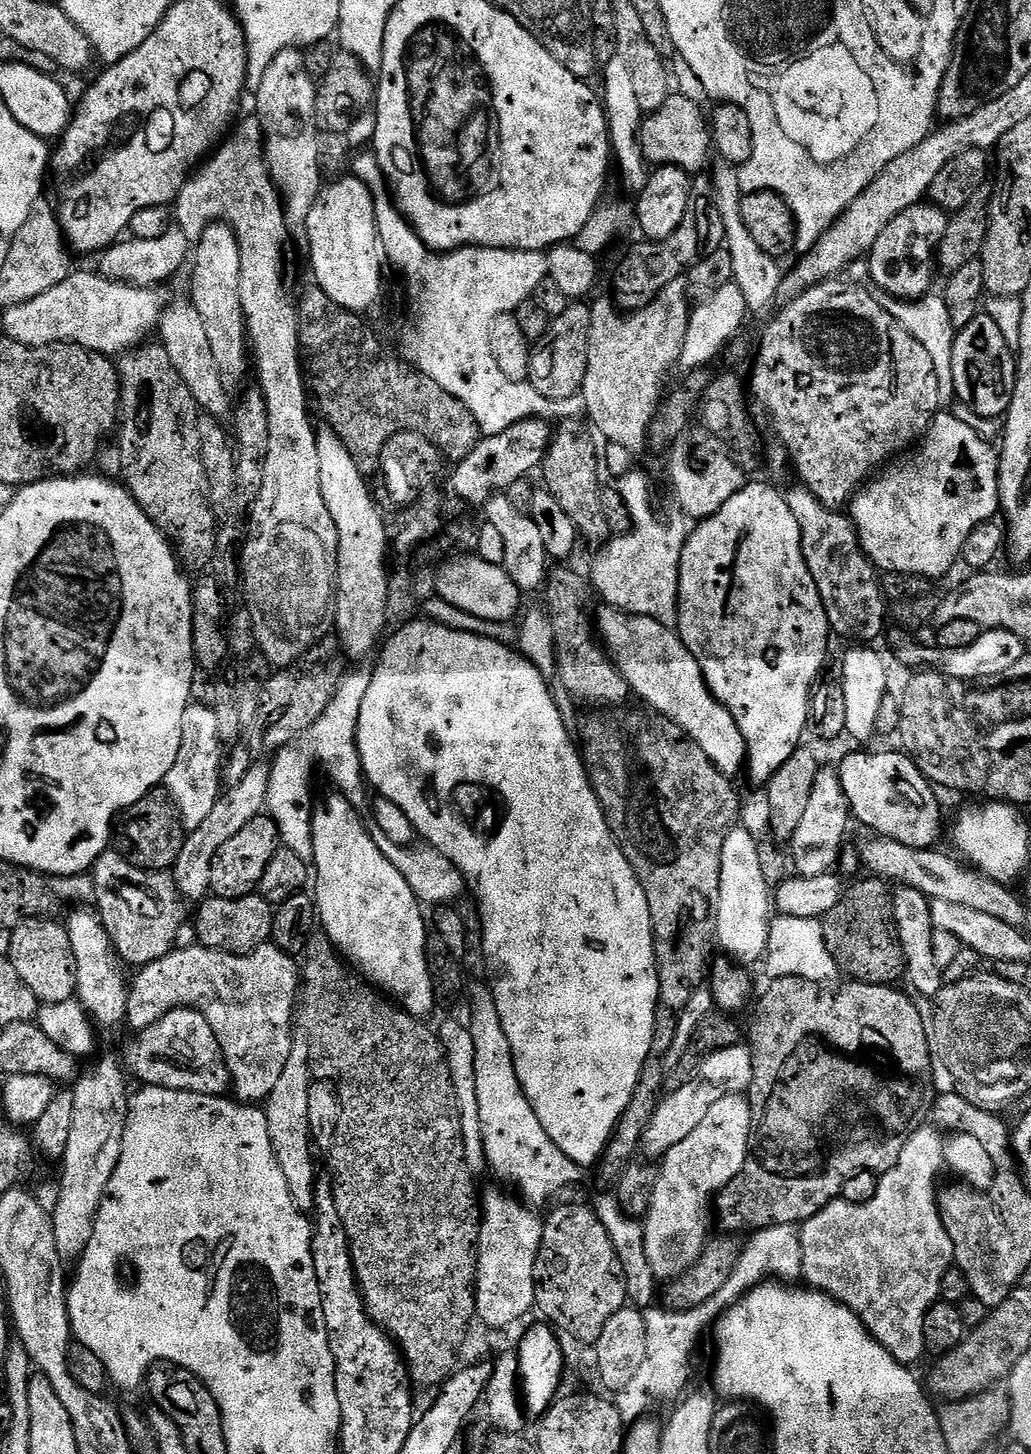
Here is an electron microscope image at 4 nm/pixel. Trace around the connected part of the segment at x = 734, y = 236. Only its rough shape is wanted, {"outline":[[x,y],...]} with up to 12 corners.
{"outline":[[719,165],[712,204],[726,236],[732,282],[751,313],[784,281],[777,257],[754,242],[741,216],[739,173]]}

